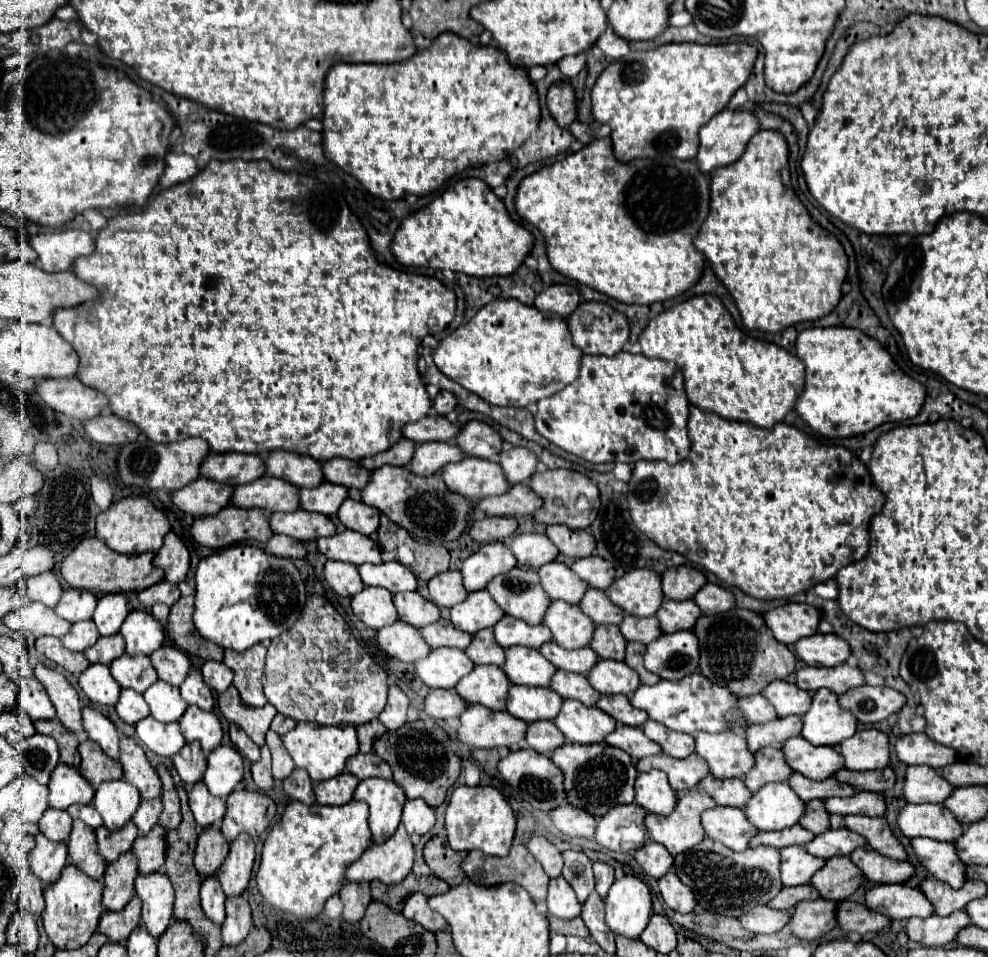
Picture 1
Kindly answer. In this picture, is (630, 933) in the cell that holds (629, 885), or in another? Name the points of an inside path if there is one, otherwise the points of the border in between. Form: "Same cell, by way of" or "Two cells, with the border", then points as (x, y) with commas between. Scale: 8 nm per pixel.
Same cell, by way of (632, 909)

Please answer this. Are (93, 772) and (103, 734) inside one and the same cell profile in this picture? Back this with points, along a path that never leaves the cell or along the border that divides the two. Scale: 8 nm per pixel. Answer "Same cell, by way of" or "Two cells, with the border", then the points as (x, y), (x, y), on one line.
Two cells, with the border (85, 738), (89, 738), (91, 741), (99, 744), (105, 755), (108, 755), (115, 761), (119, 760)

